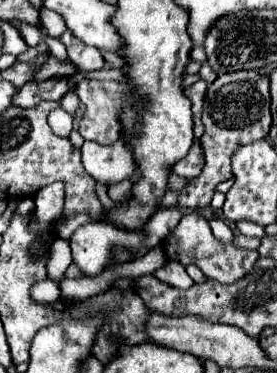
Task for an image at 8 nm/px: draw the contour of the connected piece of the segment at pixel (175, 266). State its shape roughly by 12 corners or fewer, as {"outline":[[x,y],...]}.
{"outline":[[169,259],[155,275],[159,281],[189,289],[193,285],[185,267]]}

